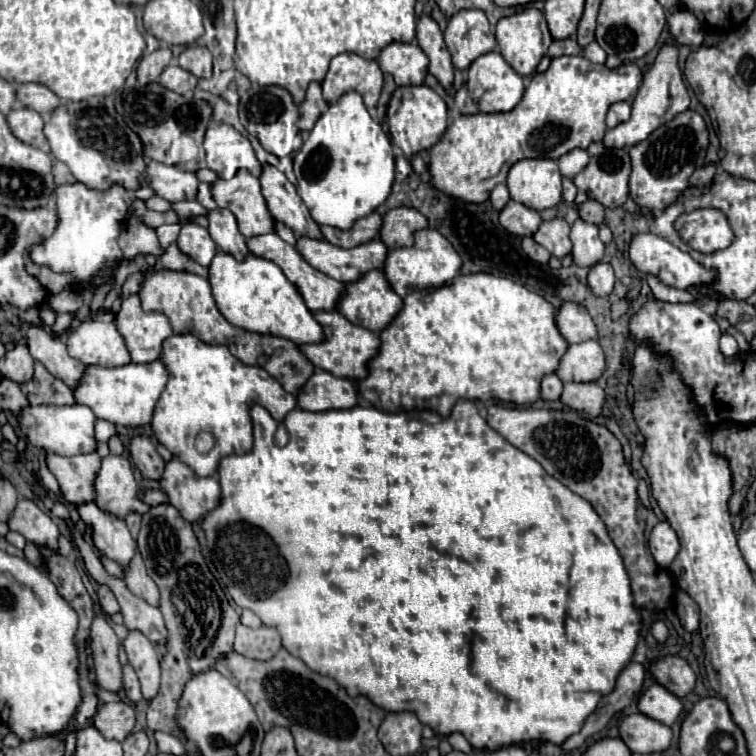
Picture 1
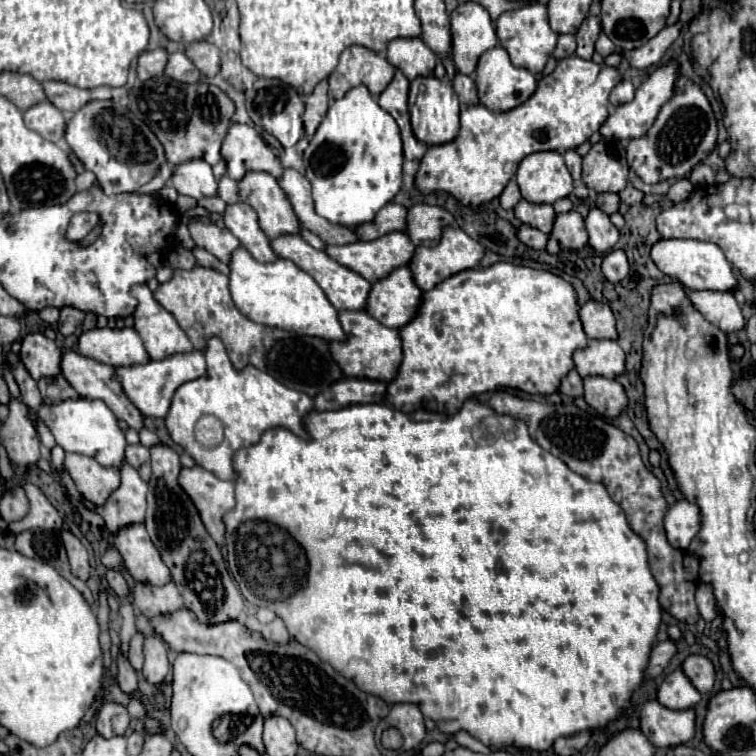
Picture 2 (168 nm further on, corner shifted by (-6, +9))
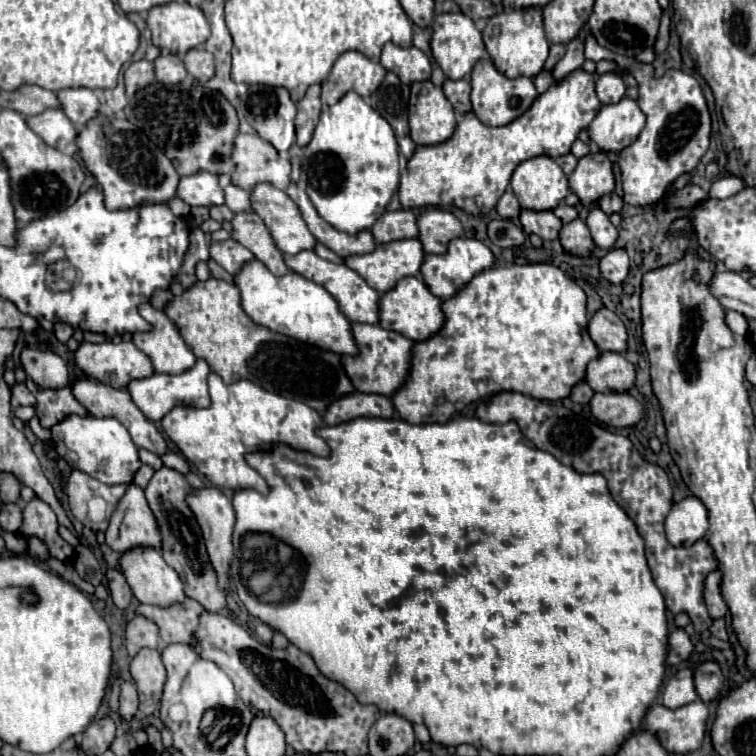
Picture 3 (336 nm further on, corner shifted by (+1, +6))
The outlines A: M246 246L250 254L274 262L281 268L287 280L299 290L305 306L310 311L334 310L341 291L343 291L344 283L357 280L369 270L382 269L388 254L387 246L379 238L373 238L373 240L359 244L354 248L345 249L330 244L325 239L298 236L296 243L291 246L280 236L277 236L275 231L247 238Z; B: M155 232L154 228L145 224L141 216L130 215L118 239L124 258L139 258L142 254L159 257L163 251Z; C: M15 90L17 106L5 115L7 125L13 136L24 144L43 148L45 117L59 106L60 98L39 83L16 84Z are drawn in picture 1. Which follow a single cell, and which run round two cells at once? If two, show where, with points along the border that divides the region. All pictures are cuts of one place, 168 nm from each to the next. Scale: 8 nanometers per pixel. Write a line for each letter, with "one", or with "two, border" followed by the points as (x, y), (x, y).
A: two, border (294, 245), (294, 248), (311, 265), (343, 283)
B: one
C: two, border (17, 105), (29, 107), (45, 116)

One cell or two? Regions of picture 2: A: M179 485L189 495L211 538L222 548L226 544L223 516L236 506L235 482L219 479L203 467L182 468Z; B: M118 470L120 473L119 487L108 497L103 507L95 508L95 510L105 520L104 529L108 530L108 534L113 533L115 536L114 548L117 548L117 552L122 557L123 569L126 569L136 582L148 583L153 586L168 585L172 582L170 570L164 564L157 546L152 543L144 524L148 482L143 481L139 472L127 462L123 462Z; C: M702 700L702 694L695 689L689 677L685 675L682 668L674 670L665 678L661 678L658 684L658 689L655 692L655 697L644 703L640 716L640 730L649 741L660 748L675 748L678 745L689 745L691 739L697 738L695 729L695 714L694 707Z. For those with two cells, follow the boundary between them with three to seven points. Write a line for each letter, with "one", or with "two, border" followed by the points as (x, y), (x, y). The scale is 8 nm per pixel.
A: one
B: two, border (143, 524), (128, 524), (115, 535)
C: two, border (653, 698), (669, 708), (692, 708)

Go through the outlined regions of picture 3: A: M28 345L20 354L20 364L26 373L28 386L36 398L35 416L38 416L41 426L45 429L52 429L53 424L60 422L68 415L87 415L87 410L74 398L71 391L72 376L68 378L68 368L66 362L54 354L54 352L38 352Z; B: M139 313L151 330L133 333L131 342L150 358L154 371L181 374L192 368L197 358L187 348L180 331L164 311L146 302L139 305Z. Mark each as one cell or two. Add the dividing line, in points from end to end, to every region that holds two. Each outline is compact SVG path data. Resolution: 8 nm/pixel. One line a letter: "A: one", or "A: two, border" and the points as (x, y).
A: two, border (30, 382), (32, 381), (42, 388), (69, 386)
B: one

